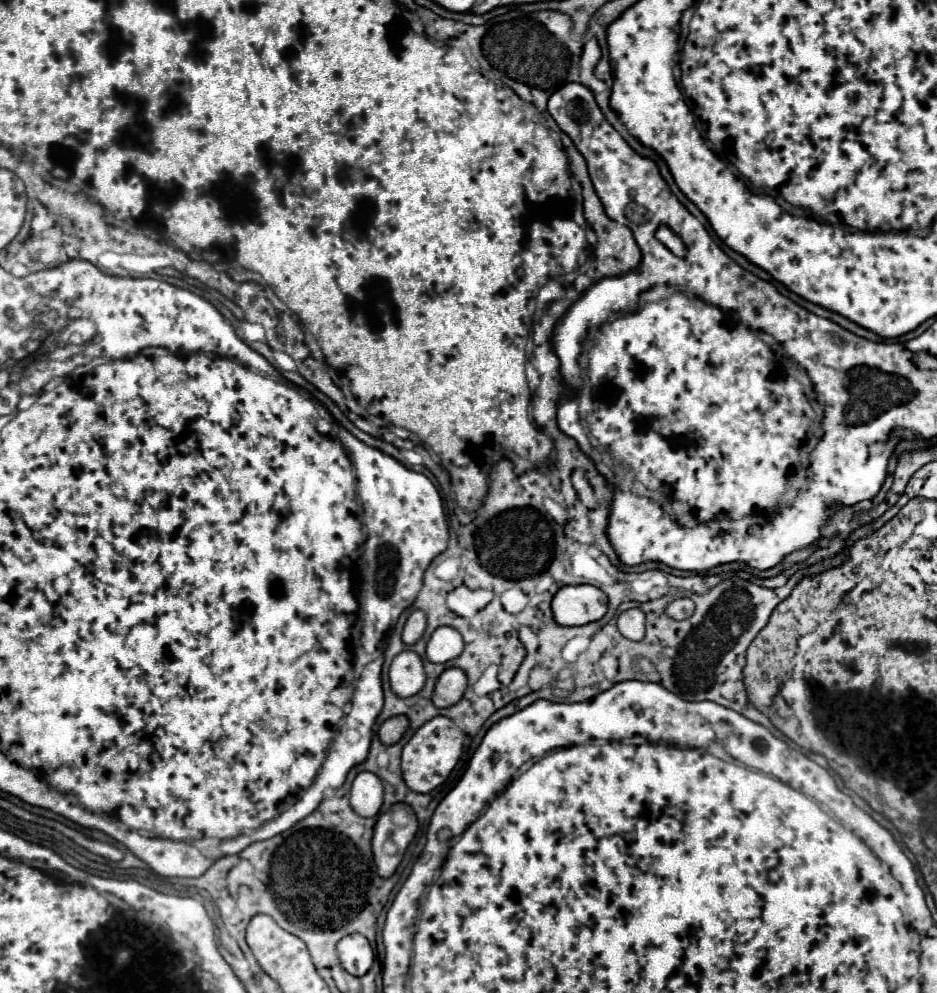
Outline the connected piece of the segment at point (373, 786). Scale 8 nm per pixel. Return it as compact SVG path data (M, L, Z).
M360 772L354 780L354 796L350 794L350 804L354 812L364 818L374 818L384 802L384 784L372 772Z

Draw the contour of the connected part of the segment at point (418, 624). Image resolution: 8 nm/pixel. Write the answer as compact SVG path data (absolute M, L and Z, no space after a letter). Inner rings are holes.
M414 610L408 620L406 620L406 626L404 626L404 632L402 632L402 640L404 644L414 644L422 638L426 630L426 614L422 610Z

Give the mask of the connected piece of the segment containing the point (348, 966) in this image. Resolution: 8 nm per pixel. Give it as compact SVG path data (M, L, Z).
M348 934L338 942L338 958L346 972L352 976L364 976L374 964L374 950L366 936Z

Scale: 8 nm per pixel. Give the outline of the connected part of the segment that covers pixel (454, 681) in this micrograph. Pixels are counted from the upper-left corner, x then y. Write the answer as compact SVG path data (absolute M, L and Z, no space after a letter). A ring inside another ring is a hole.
M446 668L438 682L436 682L436 690L432 696L432 702L436 708L450 708L456 702L460 702L464 690L466 690L466 674L460 668Z

